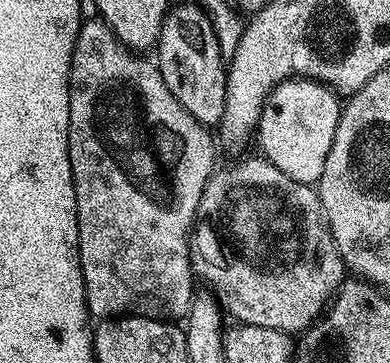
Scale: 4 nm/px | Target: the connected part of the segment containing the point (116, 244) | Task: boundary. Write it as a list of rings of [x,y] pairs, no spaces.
[[[94,19],[95,21],[84,20],[79,26],[79,34],[75,40],[73,47],[73,55],[71,56],[71,74],[69,75],[69,139],[67,140],[67,154],[69,155],[69,163],[71,164],[71,174],[73,175],[73,183],[75,184],[75,198],[77,199],[77,231],[79,232],[79,266],[81,267],[81,275],[83,276],[83,286],[85,287],[85,299],[87,300],[87,311],[92,318],[95,319],[114,319],[117,317],[148,317],[154,321],[170,321],[178,322],[180,319],[186,318],[191,299],[193,296],[193,288],[191,289],[191,281],[193,282],[193,274],[190,263],[190,247],[188,245],[188,236],[195,224],[196,213],[198,211],[198,203],[201,201],[202,192],[205,191],[206,183],[211,177],[213,170],[216,168],[215,162],[215,145],[217,149],[217,141],[214,136],[209,134],[208,126],[203,125],[197,119],[193,119],[193,115],[189,115],[189,111],[185,111],[185,107],[181,107],[181,103],[177,99],[173,99],[173,91],[169,91],[169,87],[165,87],[165,79],[159,74],[158,64],[146,61],[146,56],[136,55],[127,46],[122,45],[117,39],[117,35],[111,28],[102,21],[102,19]]]

